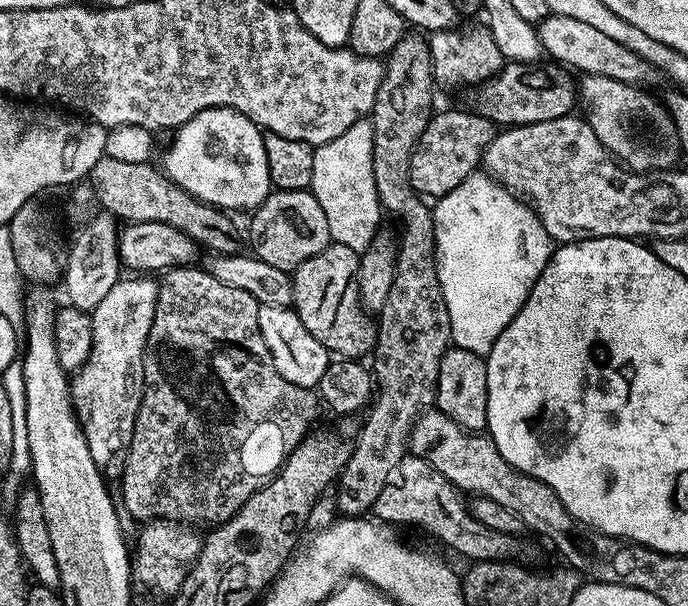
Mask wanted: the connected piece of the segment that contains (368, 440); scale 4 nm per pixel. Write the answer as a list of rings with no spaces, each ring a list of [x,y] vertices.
[[[411,34],[405,35],[392,48],[384,64],[384,77],[378,86],[376,101],[370,113],[374,130],[374,183],[380,195],[380,206],[390,217],[401,220],[404,225],[398,228],[398,247],[396,249],[396,273],[390,287],[386,304],[378,315],[376,330],[376,368],[374,367],[374,399],[363,417],[360,431],[354,437],[352,452],[344,469],[340,471],[340,479],[336,492],[336,508],[341,517],[360,518],[374,506],[378,494],[390,482],[406,453],[409,451],[408,436],[416,425],[416,419],[422,412],[427,412],[435,405],[436,387],[438,386],[438,366],[442,362],[442,354],[450,346],[452,331],[450,330],[450,314],[446,310],[444,295],[440,289],[440,279],[436,269],[436,239],[434,238],[434,222],[432,208],[410,186],[410,158],[418,138],[422,138],[422,130],[432,120],[432,55],[428,49],[427,39],[419,40]]]

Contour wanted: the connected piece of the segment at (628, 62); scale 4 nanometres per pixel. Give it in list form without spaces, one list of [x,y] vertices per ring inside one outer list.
[[[548,15],[538,25],[540,46],[545,53],[553,56],[557,65],[565,69],[577,68],[580,74],[614,78],[614,82],[626,82],[637,86],[652,86],[662,80],[661,72],[646,58],[634,54],[634,50],[626,50],[622,42],[614,42],[607,34],[594,30],[594,26],[586,26],[586,22],[577,22],[574,18]]]

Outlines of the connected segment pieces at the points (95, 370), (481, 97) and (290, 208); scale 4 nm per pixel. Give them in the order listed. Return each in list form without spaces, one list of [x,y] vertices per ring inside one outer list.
[[[121,278],[114,290],[110,290],[110,294],[106,294],[106,298],[102,298],[90,313],[92,349],[88,361],[70,380],[72,408],[90,446],[90,458],[94,458],[100,471],[108,478],[124,475],[134,422],[140,399],[144,397],[144,349],[148,347],[157,298],[155,279]]]
[[[515,62],[505,63],[497,76],[485,80],[475,89],[471,107],[497,126],[545,122],[569,115],[578,102],[578,84],[563,67],[540,68]]]
[[[273,190],[260,203],[259,208],[251,213],[252,229],[246,232],[246,236],[252,239],[251,251],[262,262],[270,262],[270,266],[278,266],[278,270],[291,273],[302,262],[306,262],[306,258],[314,258],[324,248],[327,248],[331,241],[330,229],[327,226],[326,214],[322,212],[322,207],[318,204],[318,198],[312,196],[311,191],[290,190],[282,192]]]

